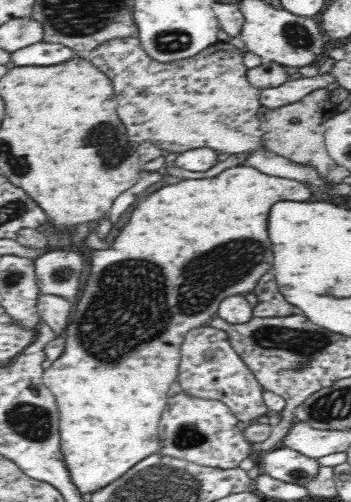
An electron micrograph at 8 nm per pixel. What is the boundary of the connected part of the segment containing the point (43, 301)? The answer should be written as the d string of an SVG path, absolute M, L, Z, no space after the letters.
M40 292L35 305L42 320L54 330L56 336L62 331L64 332L68 324L68 314L72 310L72 302L70 300L52 293Z

